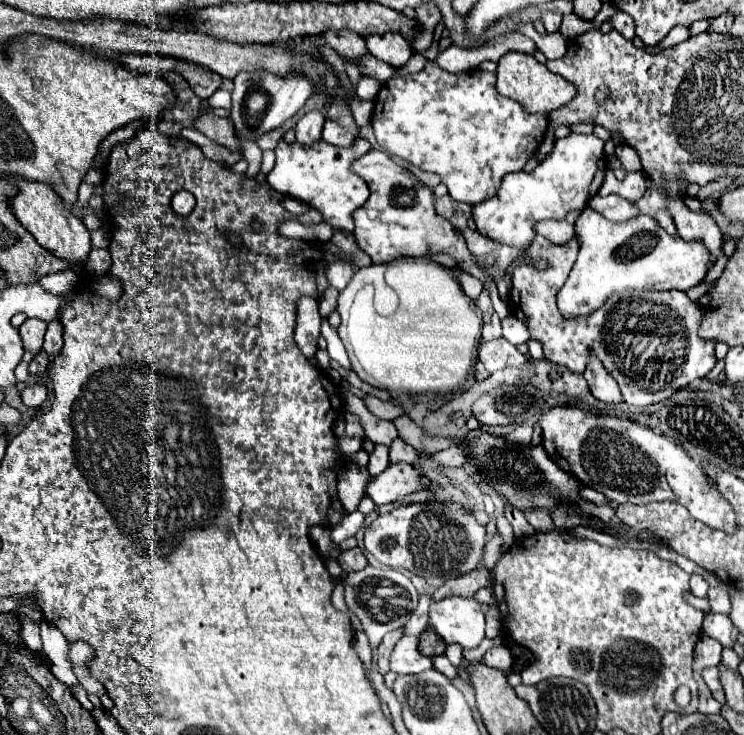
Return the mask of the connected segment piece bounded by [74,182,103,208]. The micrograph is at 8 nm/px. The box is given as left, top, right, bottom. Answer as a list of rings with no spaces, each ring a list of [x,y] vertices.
[[[82,182],[82,184],[80,184],[80,190],[78,190],[78,194],[80,194],[80,196],[78,196],[78,202],[76,202],[74,206],[78,206],[78,208],[80,208],[80,206],[84,206],[84,204],[88,202],[88,198],[90,198],[90,196],[93,194],[102,196],[102,184],[98,184],[98,186],[92,186],[92,184],[86,184],[86,182]]]

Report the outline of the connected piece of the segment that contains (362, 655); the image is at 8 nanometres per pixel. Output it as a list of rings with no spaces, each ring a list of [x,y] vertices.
[[[364,632],[354,634],[354,650],[356,650],[358,658],[362,660],[362,664],[368,666],[370,664],[370,646],[368,646],[368,638],[364,636]]]

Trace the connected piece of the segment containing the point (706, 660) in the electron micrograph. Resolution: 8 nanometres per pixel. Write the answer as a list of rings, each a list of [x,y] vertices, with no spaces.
[[[702,634],[700,636],[700,639],[698,643],[696,644],[695,650],[694,650],[694,657],[693,657],[693,673],[694,678],[696,680],[696,670],[698,670],[698,676],[700,676],[700,680],[703,681],[701,677],[701,672],[703,668],[707,666],[718,666],[721,662],[721,654],[722,654],[723,646],[715,639],[709,637],[706,634]]]

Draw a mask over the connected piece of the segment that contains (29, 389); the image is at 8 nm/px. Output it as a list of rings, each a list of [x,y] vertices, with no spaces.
[[[32,382],[32,384],[28,384],[28,386],[22,390],[22,400],[24,400],[24,404],[30,406],[30,408],[40,408],[40,406],[44,404],[46,396],[48,396],[46,384]]]

